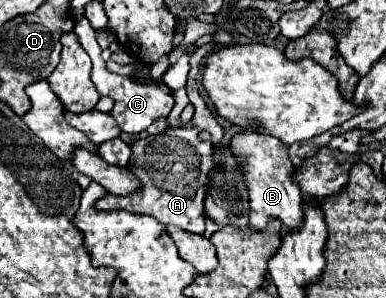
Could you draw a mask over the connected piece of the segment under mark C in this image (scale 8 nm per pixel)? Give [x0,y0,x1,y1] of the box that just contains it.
[74,16,174,134]

